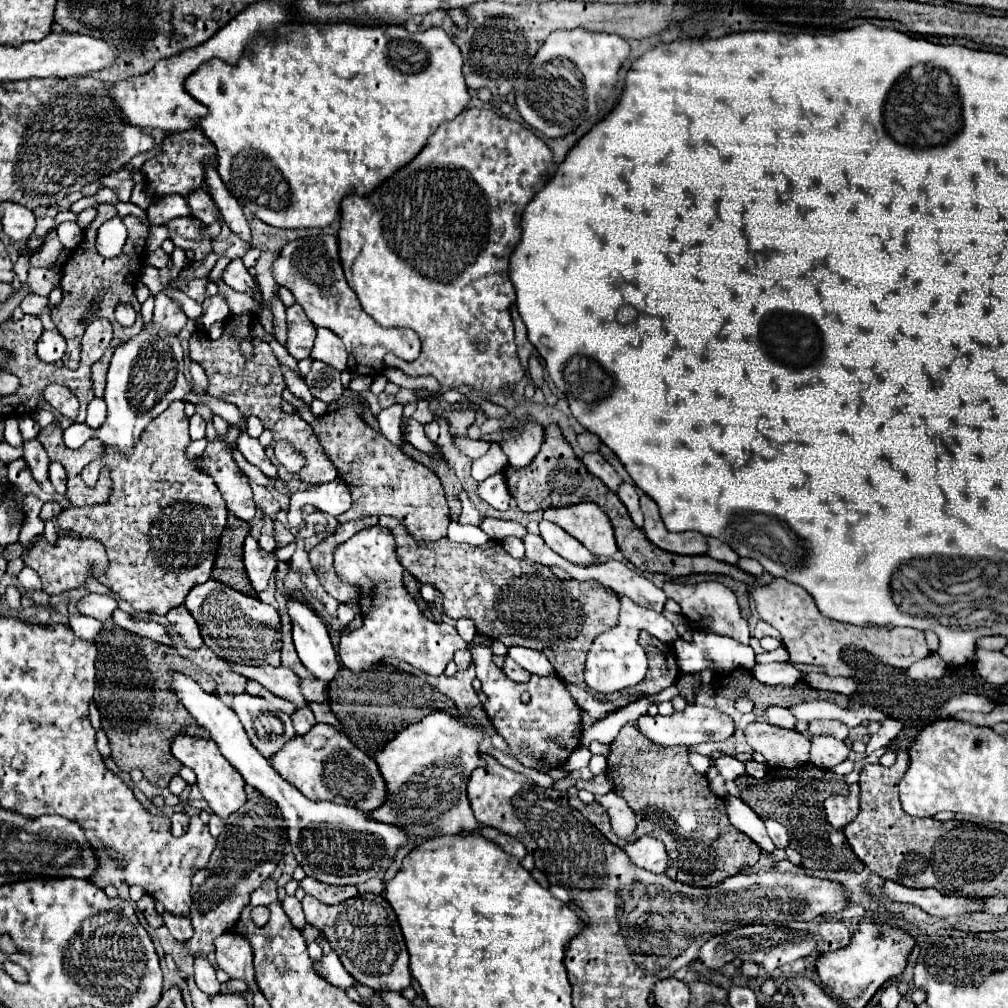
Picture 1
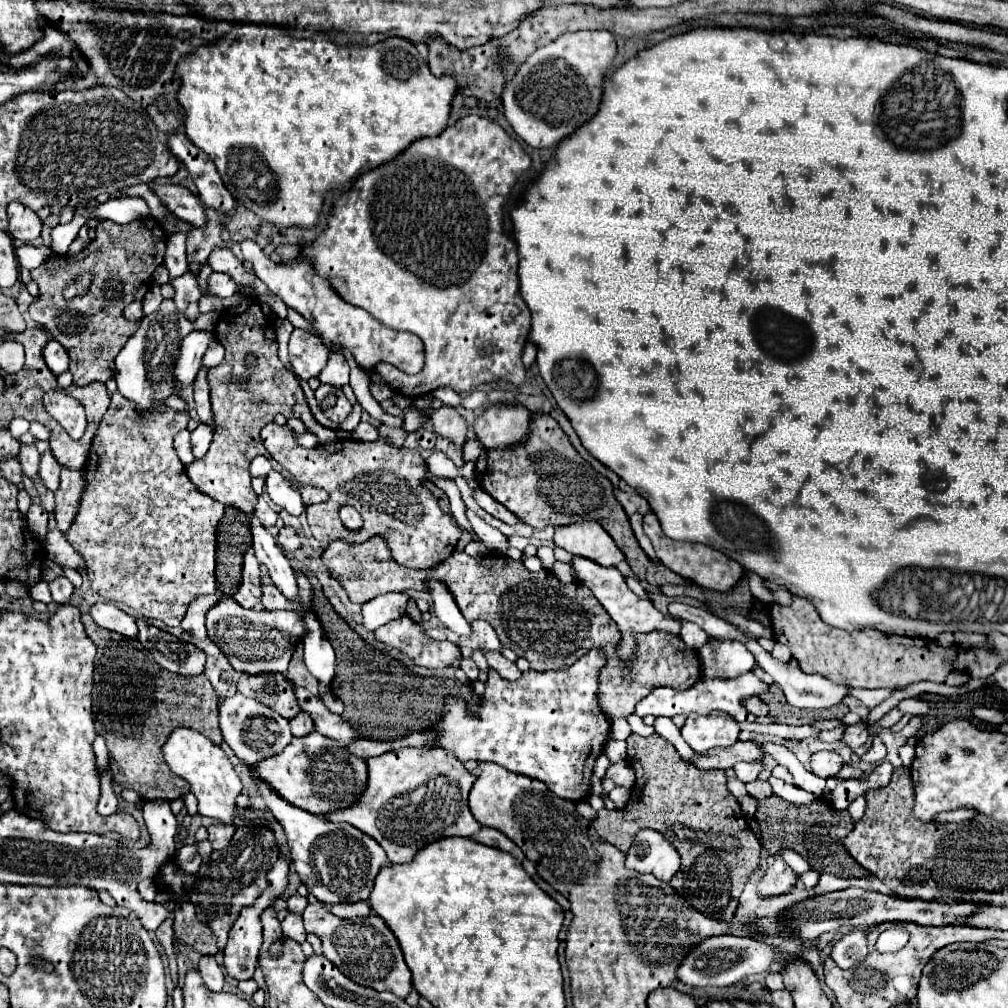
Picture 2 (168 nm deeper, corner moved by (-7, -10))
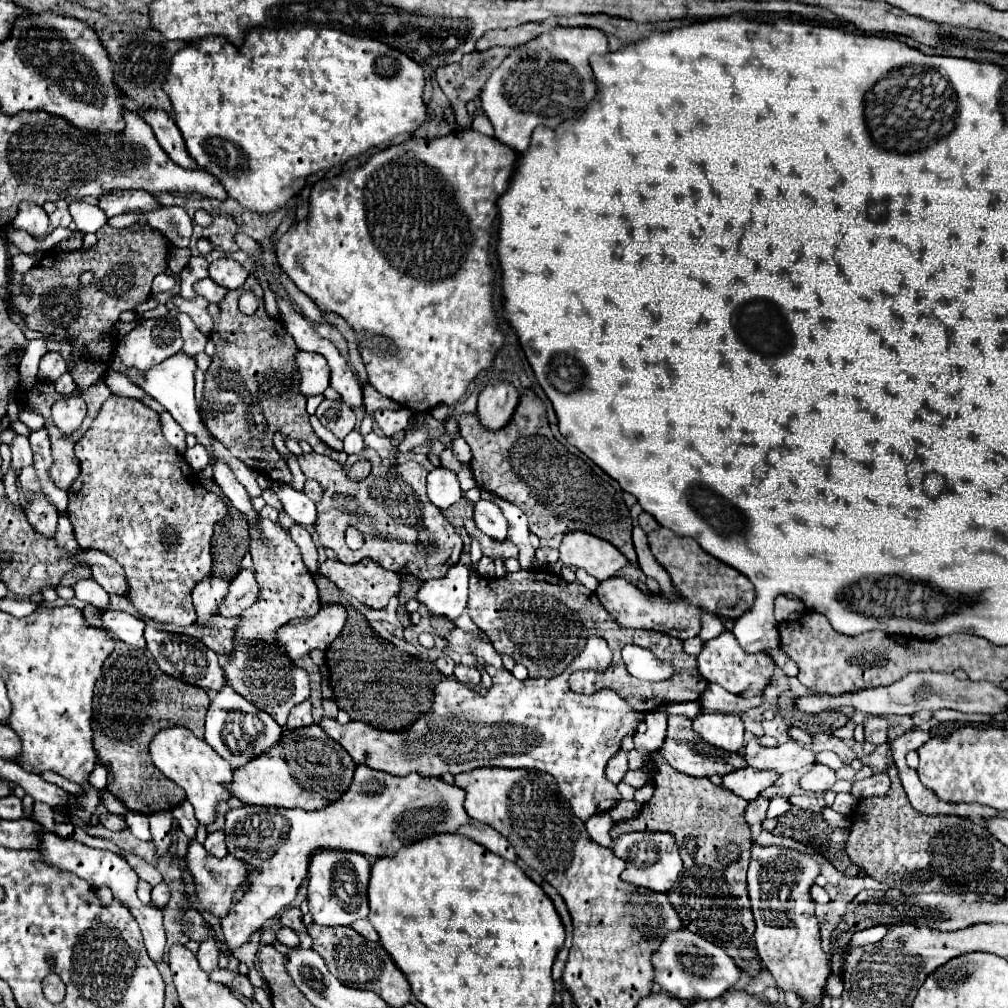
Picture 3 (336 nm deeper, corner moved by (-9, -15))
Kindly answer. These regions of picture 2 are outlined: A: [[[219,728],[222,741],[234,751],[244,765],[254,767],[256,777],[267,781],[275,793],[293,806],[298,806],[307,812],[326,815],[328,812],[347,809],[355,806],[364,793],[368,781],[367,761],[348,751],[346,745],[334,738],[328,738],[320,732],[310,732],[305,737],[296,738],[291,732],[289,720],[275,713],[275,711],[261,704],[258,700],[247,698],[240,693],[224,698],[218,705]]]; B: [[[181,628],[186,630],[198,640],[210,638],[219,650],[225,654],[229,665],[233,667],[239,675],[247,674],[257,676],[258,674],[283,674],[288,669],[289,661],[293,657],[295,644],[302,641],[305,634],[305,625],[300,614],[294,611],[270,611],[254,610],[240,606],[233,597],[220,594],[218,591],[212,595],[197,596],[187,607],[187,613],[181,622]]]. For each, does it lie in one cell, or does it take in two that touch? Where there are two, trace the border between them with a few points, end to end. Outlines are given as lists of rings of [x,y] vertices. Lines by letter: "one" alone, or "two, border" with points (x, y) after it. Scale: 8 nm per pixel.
A: two, border (293, 736), (289, 743), (278, 753), (258, 761), (254, 766)
B: two, border (222, 595), (204, 616), (208, 637)

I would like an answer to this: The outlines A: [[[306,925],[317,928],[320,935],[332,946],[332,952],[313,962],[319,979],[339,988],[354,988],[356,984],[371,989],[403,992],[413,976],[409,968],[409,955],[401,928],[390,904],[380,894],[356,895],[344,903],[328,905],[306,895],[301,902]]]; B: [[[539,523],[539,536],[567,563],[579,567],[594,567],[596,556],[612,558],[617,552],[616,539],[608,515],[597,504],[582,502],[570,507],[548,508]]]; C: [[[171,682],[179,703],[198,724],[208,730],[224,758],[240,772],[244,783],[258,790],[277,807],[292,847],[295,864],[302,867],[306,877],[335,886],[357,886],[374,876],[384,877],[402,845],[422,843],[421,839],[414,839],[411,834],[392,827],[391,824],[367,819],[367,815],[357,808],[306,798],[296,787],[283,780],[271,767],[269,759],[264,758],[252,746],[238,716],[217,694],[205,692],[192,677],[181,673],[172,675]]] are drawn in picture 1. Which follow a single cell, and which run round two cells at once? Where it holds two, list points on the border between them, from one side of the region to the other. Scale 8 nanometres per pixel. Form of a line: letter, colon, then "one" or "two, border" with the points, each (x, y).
A: two, border (334, 951), (343, 967), (358, 982)
B: two, border (544, 519), (555, 523), (577, 539), (595, 556)
C: one

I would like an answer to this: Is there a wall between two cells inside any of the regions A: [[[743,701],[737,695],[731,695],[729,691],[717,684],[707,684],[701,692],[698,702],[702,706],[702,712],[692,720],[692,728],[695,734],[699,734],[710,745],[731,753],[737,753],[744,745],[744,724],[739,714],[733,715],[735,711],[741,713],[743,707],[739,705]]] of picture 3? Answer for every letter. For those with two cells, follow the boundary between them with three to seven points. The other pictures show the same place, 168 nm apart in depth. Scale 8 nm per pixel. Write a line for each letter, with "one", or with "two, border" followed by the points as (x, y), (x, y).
A: two, border (703, 711), (718, 712), (732, 713)

